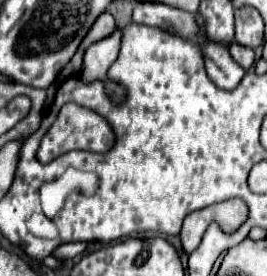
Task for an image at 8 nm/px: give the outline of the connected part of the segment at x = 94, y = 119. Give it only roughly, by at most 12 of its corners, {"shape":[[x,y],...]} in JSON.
{"shape":[[77,103],[59,111],[41,139],[46,164],[71,149],[105,153],[115,133],[105,117]]}

